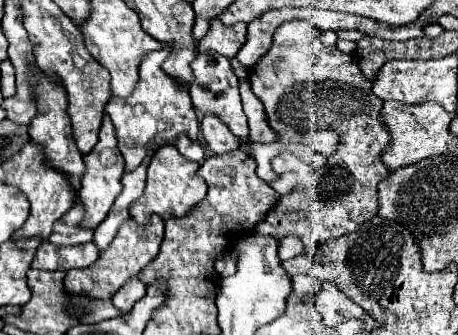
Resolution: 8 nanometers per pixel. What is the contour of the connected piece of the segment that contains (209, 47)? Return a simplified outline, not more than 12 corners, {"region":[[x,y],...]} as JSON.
{"region":[[211,21],[199,53],[217,51],[229,59],[245,43],[245,25]]}

